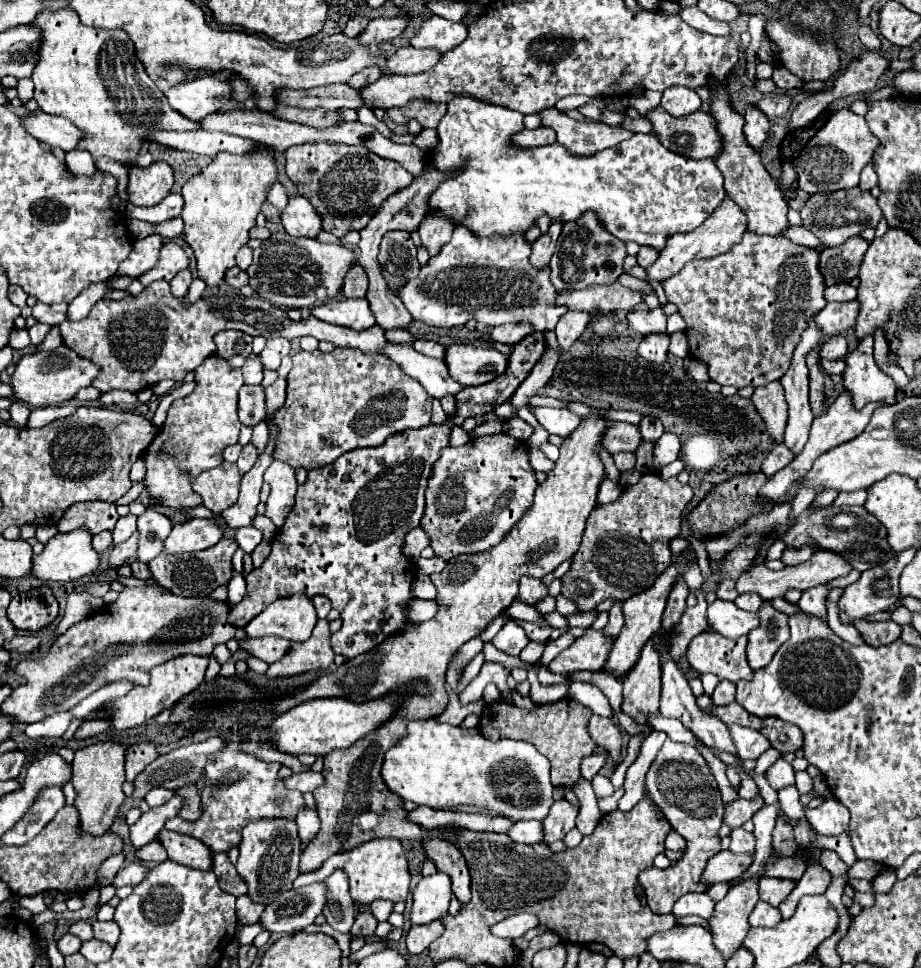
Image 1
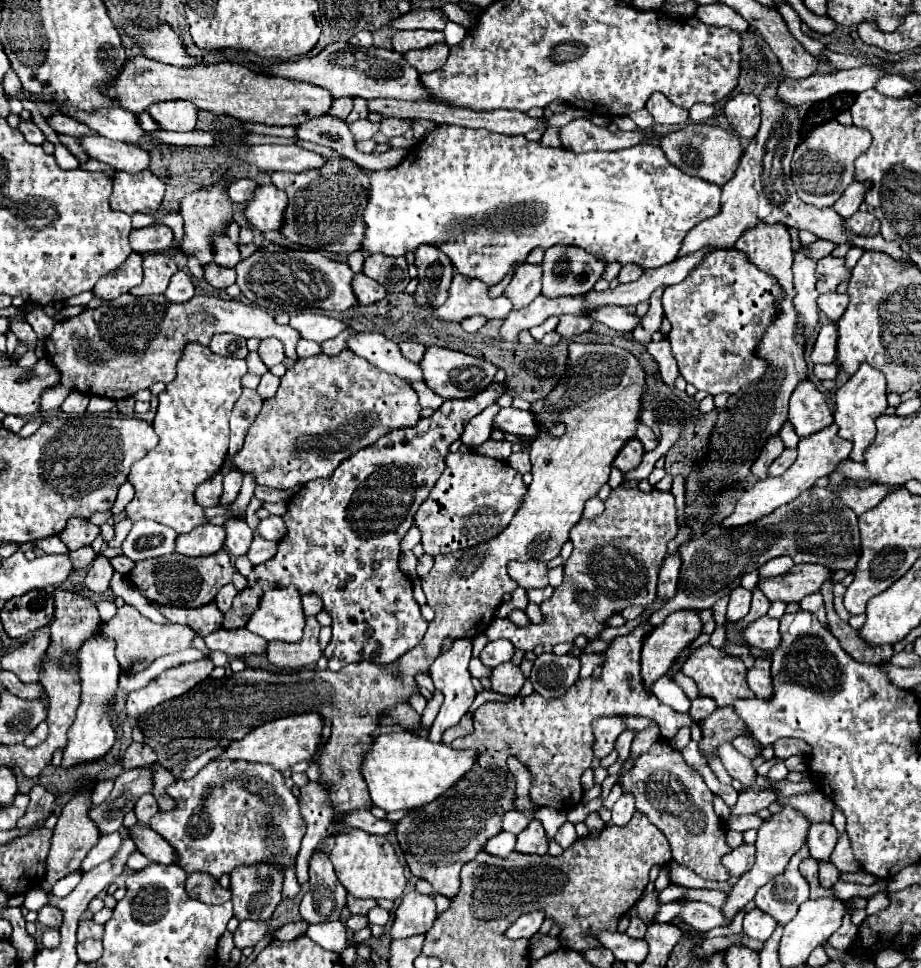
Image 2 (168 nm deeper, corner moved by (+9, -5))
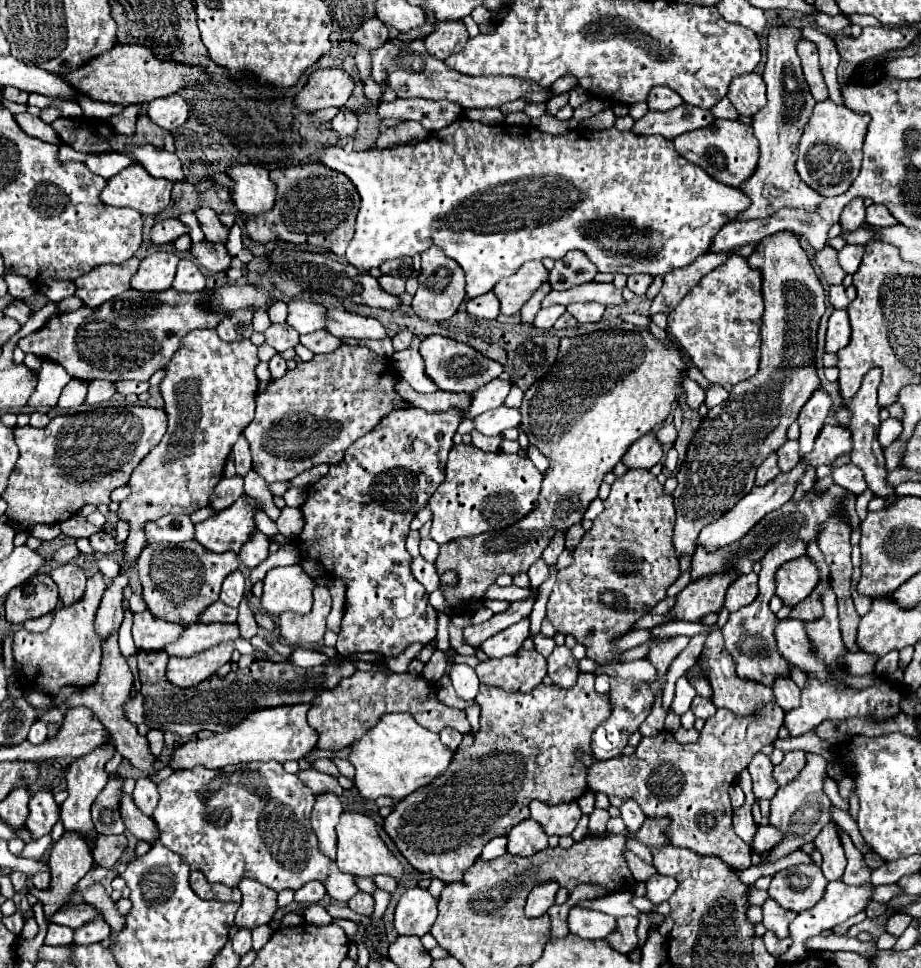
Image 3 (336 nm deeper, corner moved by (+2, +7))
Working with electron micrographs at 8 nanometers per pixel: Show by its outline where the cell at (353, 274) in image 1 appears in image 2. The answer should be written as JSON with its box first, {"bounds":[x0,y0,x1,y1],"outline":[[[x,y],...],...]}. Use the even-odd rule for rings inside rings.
{"bounds":[353,274,387,306],"outline":[[[355,274],[355,278],[353,278],[353,290],[355,290],[355,296],[357,296],[357,300],[359,300],[361,306],[379,302],[387,294],[381,284],[377,284],[375,280],[367,278],[365,274]]]}

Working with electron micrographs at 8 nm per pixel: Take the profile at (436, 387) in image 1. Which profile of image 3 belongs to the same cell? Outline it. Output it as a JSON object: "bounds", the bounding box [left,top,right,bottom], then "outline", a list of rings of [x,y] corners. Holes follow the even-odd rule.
{"bounds":[326,310,386,340],"outline":[[[328,310],[326,330],[338,338],[356,338],[356,340],[384,340],[386,328],[368,316],[358,316],[346,310]]]}

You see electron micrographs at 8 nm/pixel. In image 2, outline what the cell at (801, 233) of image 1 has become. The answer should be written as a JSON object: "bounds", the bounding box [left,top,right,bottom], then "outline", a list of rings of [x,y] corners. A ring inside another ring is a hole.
{"bounds":[805,240,835,260],"outline":[[[817,240],[817,242],[809,244],[805,250],[809,250],[811,258],[821,260],[823,256],[827,256],[827,254],[831,254],[831,252],[835,250],[835,244],[831,244],[831,242],[827,242],[827,240]]]}

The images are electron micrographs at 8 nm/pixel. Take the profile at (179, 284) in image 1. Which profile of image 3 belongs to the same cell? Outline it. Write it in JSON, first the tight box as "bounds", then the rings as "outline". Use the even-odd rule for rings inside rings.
{"bounds":[172,258,206,292],"outline":[[[182,258],[172,288],[176,292],[200,292],[204,286],[206,286],[206,278],[200,272],[200,268],[192,260]]]}

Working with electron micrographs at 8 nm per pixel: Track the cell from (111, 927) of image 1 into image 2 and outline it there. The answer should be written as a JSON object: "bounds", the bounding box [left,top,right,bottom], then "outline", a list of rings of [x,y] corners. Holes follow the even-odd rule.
{"bounds":[77,920,103,940],"outline":[[[81,920],[79,922],[79,930],[77,930],[77,940],[85,940],[85,938],[95,938],[101,940],[103,938],[103,926],[93,922],[93,920]]]}

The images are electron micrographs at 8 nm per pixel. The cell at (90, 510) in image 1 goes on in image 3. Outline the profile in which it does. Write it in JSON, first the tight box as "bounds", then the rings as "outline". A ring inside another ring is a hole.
{"bounds":[88,530,124,554],"outline":[[[104,530],[98,534],[92,534],[88,540],[90,540],[90,546],[94,548],[94,552],[100,552],[100,554],[122,552],[122,548],[124,548],[124,542],[118,542],[114,536],[106,534]]]}

